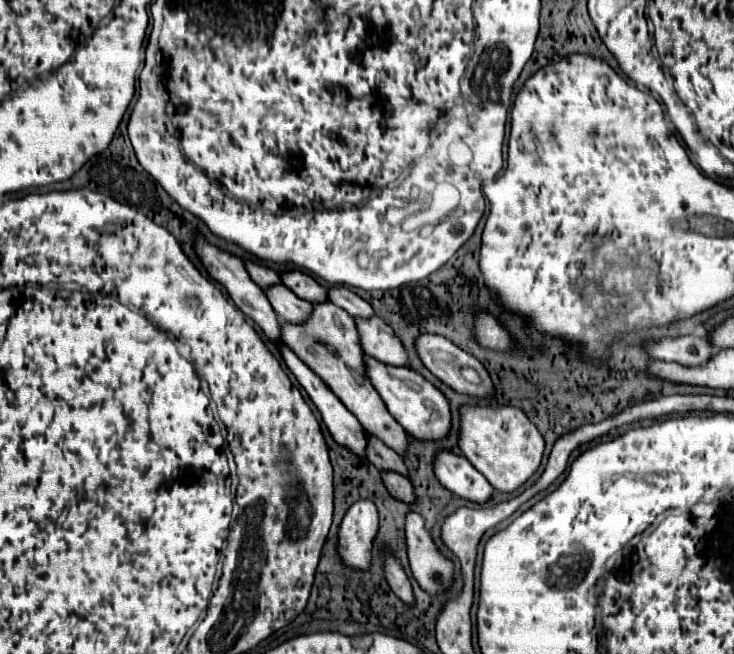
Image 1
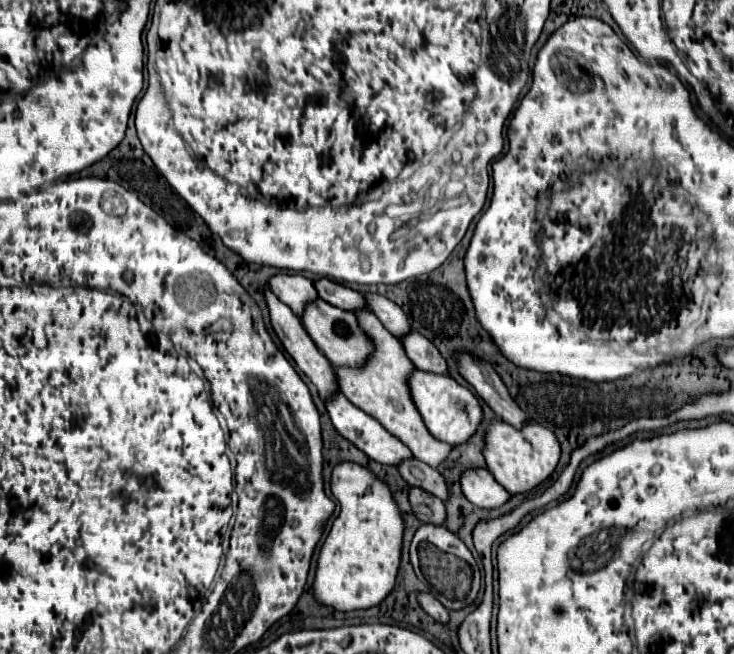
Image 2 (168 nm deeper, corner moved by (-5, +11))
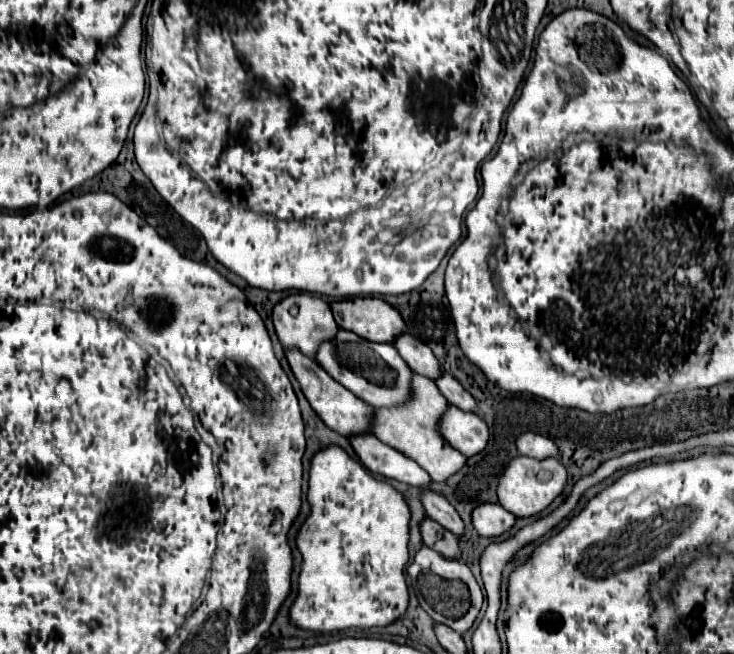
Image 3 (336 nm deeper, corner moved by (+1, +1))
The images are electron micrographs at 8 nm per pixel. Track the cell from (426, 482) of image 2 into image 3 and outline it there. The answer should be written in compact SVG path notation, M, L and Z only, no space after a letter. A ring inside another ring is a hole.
M425 491L421 497L425 511L429 517L433 517L441 527L445 527L447 531L451 531L455 537L463 537L465 535L465 525L461 521L461 517L457 515L457 511L451 507L449 501L445 501L443 495L433 493L433 491Z

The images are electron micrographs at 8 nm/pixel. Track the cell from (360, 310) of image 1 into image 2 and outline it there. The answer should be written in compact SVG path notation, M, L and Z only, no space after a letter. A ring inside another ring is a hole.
M363 293L363 297L367 297L367 309L371 313L375 313L375 317L385 325L387 331L391 331L395 337L409 333L407 317L405 317L403 309L399 309L399 305L395 305L387 297L375 295L375 293Z

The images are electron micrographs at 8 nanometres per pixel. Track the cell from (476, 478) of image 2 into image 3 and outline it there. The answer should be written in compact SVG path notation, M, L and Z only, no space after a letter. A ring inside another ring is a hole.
M479 505L473 511L473 527L477 529L479 537L499 537L503 533L507 533L513 525L515 525L517 517L511 515L509 511L505 511L501 505Z

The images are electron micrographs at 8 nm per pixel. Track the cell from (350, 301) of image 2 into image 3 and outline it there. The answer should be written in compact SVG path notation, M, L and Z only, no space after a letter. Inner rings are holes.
M379 297L335 301L331 307L341 329L353 331L373 343L393 343L393 339L405 331L405 321L395 307Z

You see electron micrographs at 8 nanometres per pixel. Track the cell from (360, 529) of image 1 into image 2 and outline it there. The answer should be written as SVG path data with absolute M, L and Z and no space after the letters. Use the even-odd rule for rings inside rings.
M341 463L333 469L331 492L341 510L319 553L315 597L339 611L379 605L393 589L399 569L403 541L403 519L399 509L389 487L373 477L369 469L355 463Z

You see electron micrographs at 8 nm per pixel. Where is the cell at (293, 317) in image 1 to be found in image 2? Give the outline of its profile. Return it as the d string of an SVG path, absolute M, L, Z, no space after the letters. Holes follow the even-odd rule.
M323 299L311 301L311 305L307 305L307 313L301 317L301 323L303 323L305 331L309 333L309 337L315 341L317 349L323 355L327 355L327 359L331 363L335 363L335 365L357 367L357 365L365 363L369 353L373 351L373 345L367 339L367 335L359 329L355 315L347 313L347 311L343 311L339 307L333 307Z

